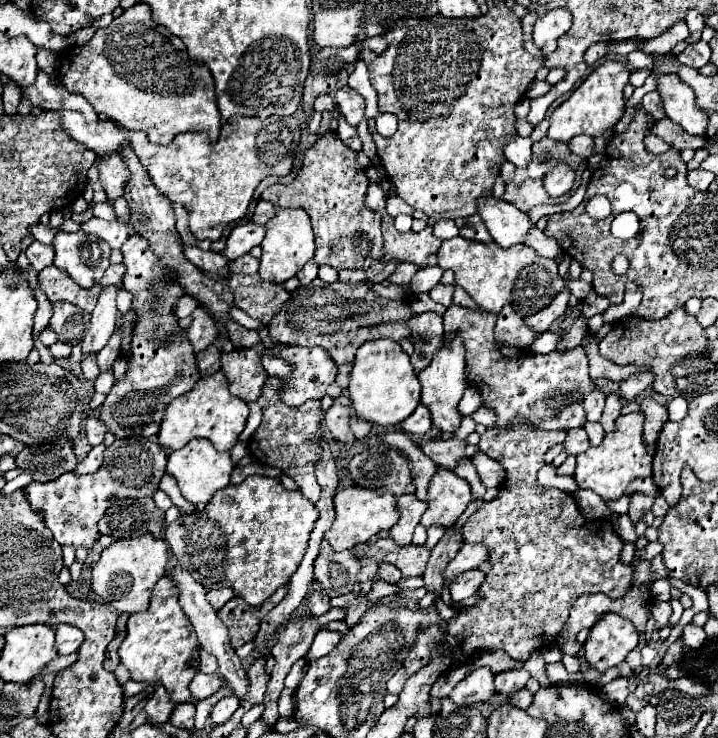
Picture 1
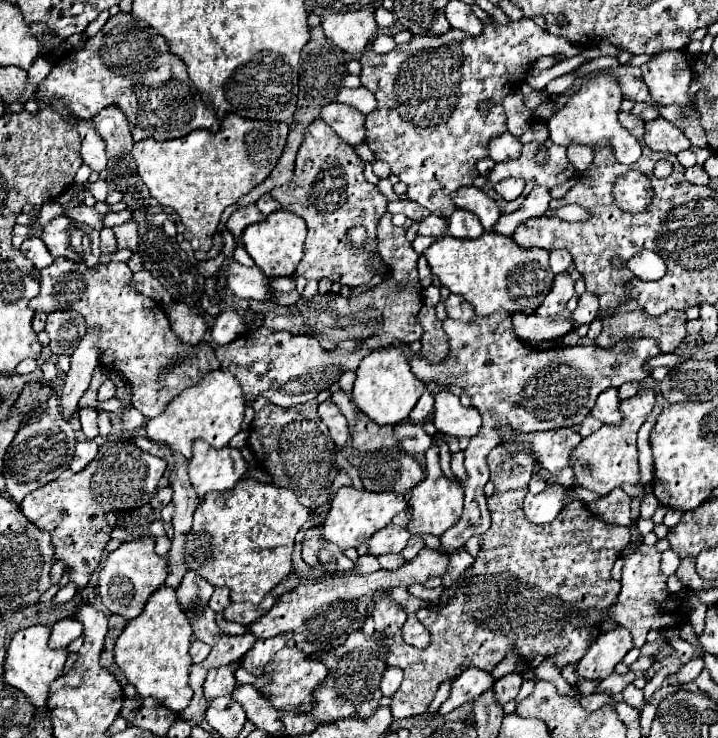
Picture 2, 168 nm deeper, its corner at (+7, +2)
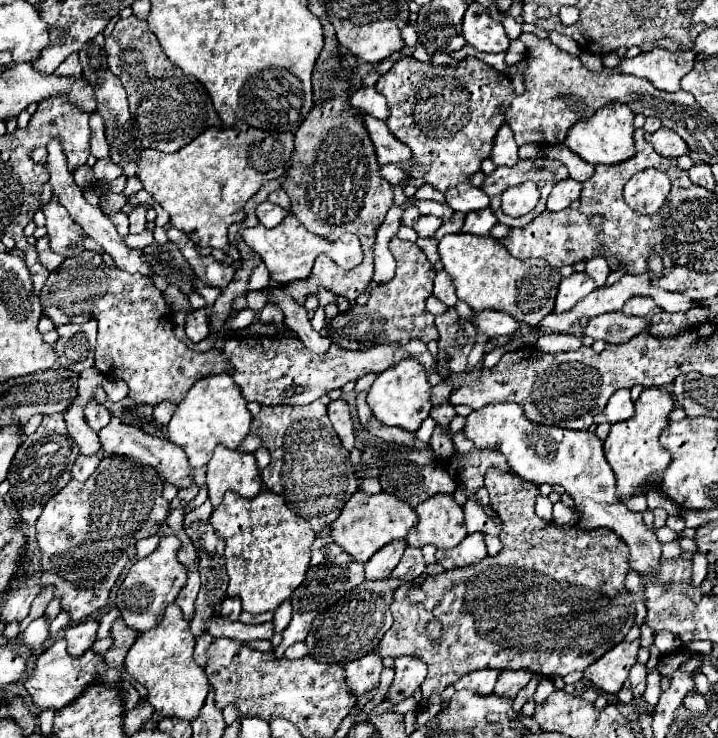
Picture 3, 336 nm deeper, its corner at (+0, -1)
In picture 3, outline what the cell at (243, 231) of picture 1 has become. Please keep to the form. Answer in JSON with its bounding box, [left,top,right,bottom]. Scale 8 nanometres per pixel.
[257,202,289,228]

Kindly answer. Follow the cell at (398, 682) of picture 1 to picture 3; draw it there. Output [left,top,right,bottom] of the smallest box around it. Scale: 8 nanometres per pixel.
[387,656,427,704]

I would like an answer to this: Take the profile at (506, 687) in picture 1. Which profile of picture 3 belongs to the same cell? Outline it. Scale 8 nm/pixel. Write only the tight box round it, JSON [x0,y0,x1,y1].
[515,674,541,712]

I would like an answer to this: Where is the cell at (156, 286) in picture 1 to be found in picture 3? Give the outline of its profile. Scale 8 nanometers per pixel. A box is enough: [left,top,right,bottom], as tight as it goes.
[129,204,151,232]

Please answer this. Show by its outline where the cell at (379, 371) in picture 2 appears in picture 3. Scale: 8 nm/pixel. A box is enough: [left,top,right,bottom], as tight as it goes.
[367,358,431,432]

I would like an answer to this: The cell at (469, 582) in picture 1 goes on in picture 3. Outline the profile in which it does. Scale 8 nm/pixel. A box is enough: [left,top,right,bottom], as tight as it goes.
[437,532,487,570]

